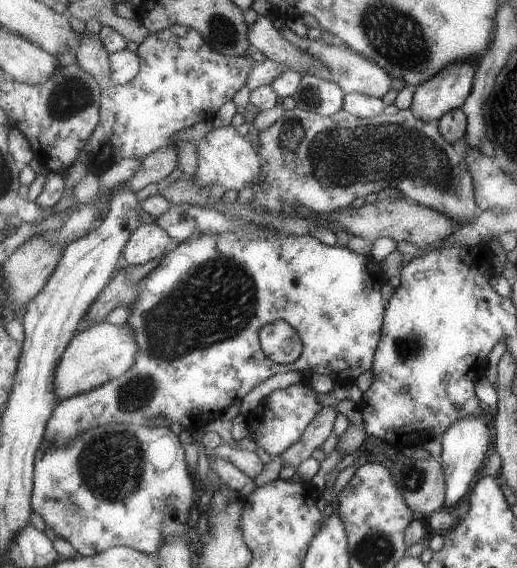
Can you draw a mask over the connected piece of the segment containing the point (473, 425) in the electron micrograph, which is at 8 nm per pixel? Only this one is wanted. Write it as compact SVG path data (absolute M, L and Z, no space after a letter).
M473 415L473 418L460 419L443 435L444 451L441 455L445 472L448 475L448 497L446 508L456 507L464 497L468 497L472 483L476 479L481 467L495 446L494 428L491 425L490 415Z

